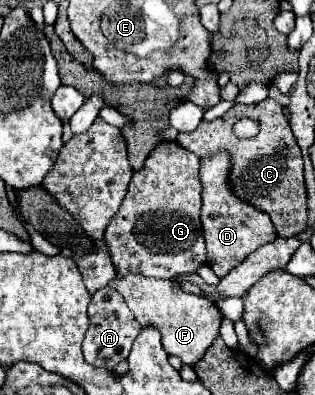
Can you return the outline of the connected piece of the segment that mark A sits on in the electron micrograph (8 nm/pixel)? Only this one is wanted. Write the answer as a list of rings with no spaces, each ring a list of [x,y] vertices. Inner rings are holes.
[[[107,286],[103,290],[97,290],[93,294],[91,304],[89,304],[89,320],[91,320],[91,326],[89,326],[89,330],[85,334],[85,340],[83,340],[85,362],[95,366],[95,368],[115,370],[115,366],[129,356],[131,344],[133,344],[135,336],[139,334],[141,324],[131,314],[123,296],[117,290],[113,290],[111,286]]]

